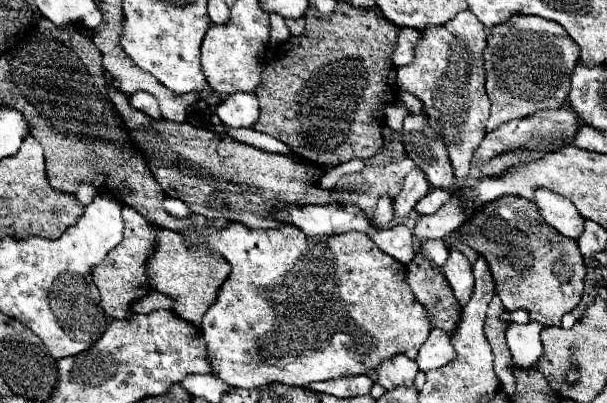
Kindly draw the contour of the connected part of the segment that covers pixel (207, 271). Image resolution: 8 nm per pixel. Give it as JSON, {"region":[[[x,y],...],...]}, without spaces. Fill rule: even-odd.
{"region":[[[149,222],[149,224],[155,230],[155,248],[153,248],[153,254],[145,262],[147,280],[151,282],[153,290],[157,290],[173,300],[173,312],[179,318],[183,318],[183,320],[191,322],[195,328],[199,328],[203,314],[215,302],[219,286],[225,282],[227,274],[231,272],[229,262],[223,256],[213,254],[203,246],[191,248],[179,232],[159,228],[153,222]]]}

